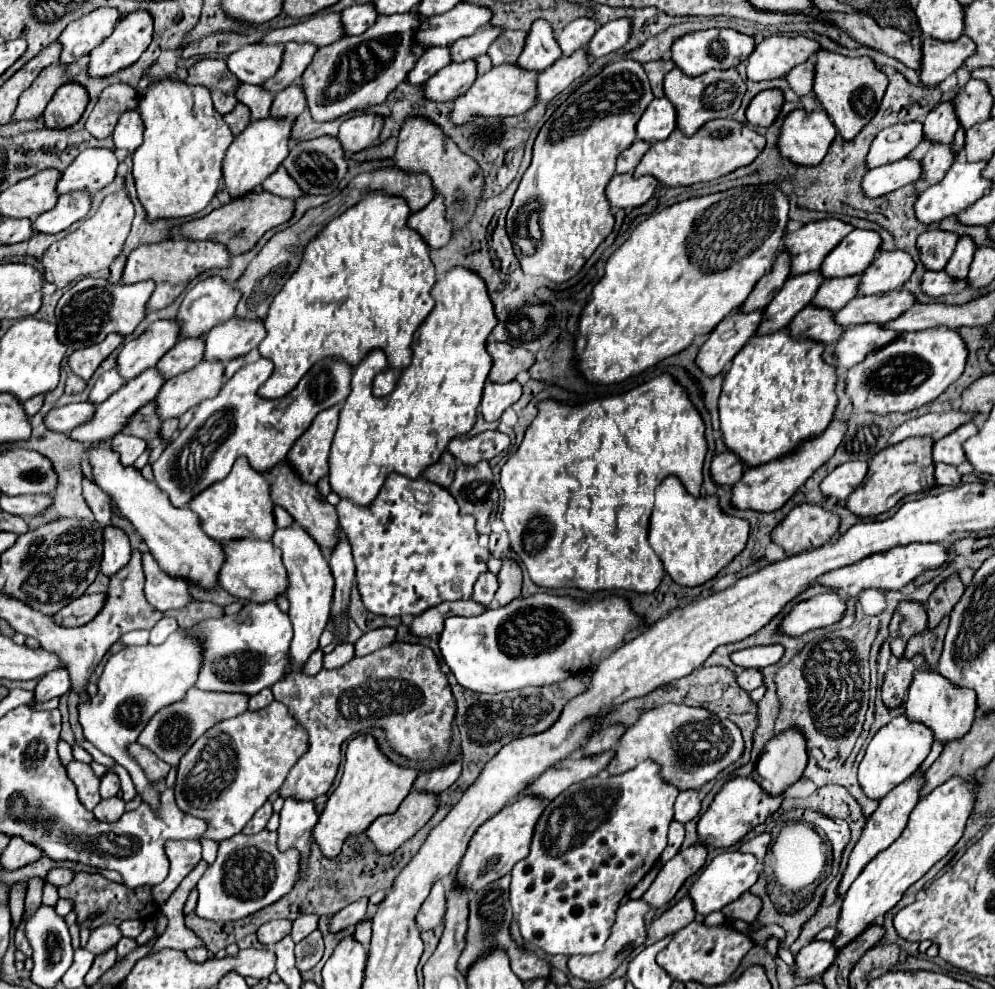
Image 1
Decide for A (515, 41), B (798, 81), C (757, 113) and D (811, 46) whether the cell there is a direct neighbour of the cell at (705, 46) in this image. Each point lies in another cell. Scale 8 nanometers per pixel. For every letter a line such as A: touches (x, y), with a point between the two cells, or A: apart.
A: apart
B: apart
C: apart
D: touches (750, 53)

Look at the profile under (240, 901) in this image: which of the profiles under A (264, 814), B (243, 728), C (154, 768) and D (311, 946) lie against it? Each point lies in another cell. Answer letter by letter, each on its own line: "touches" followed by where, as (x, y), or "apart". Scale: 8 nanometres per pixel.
A: touches (253, 833)
B: touches (229, 837)
C: apart
D: apart

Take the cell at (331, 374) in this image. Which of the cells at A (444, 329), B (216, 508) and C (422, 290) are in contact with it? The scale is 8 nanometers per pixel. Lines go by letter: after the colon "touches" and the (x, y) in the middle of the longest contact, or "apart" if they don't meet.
A: touches (350, 387)
B: touches (227, 475)
C: touches (299, 380)

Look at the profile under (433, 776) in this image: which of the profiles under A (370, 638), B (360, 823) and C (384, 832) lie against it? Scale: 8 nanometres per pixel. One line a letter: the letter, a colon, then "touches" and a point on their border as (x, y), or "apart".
A: apart
B: touches (415, 780)
C: touches (425, 791)

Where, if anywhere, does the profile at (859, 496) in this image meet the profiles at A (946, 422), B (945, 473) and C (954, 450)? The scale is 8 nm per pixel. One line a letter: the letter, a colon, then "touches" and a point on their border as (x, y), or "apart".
A: touches (912, 437)
B: touches (934, 475)
C: touches (932, 452)

